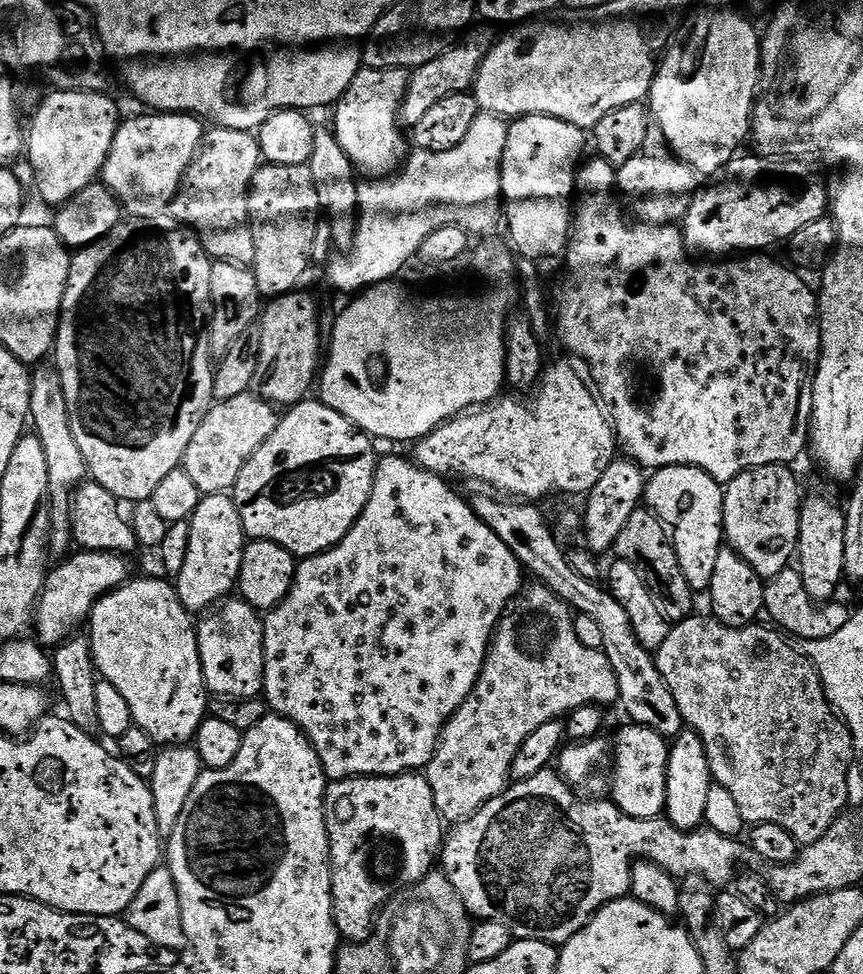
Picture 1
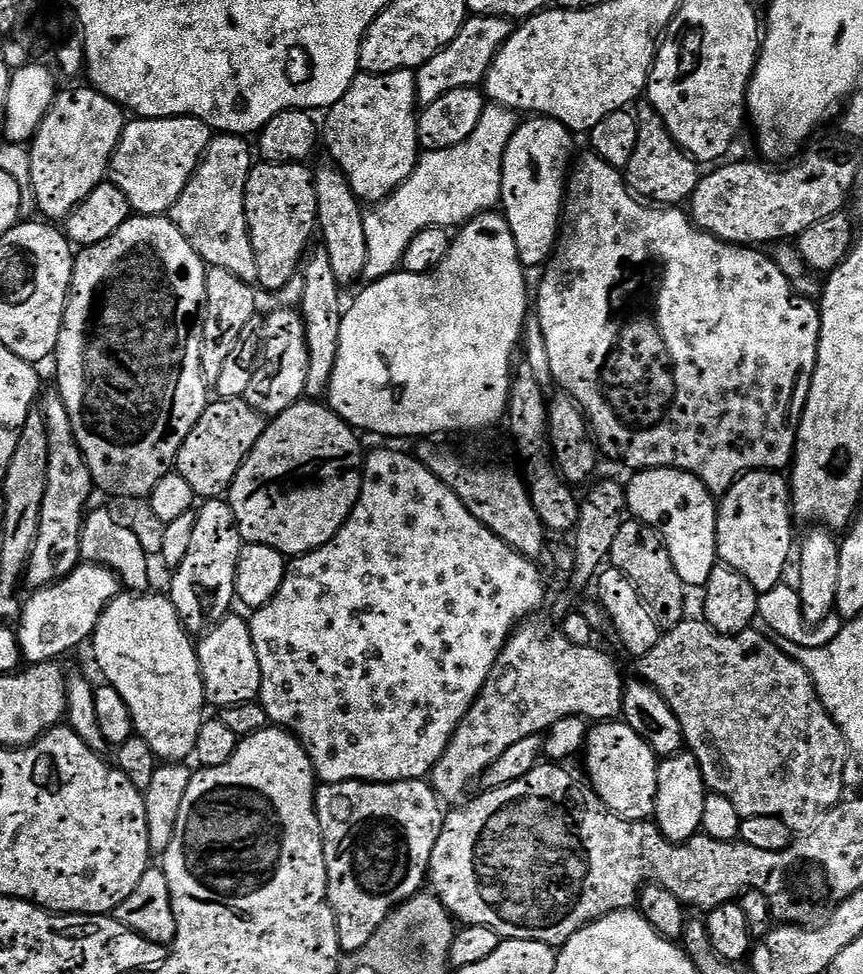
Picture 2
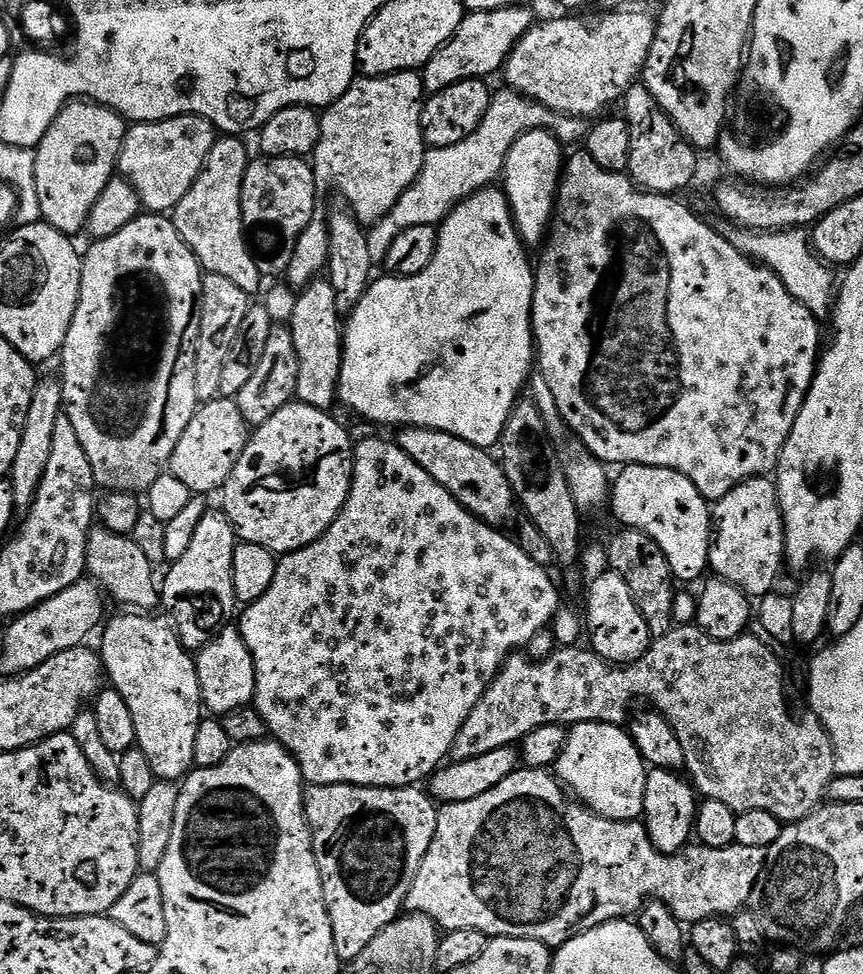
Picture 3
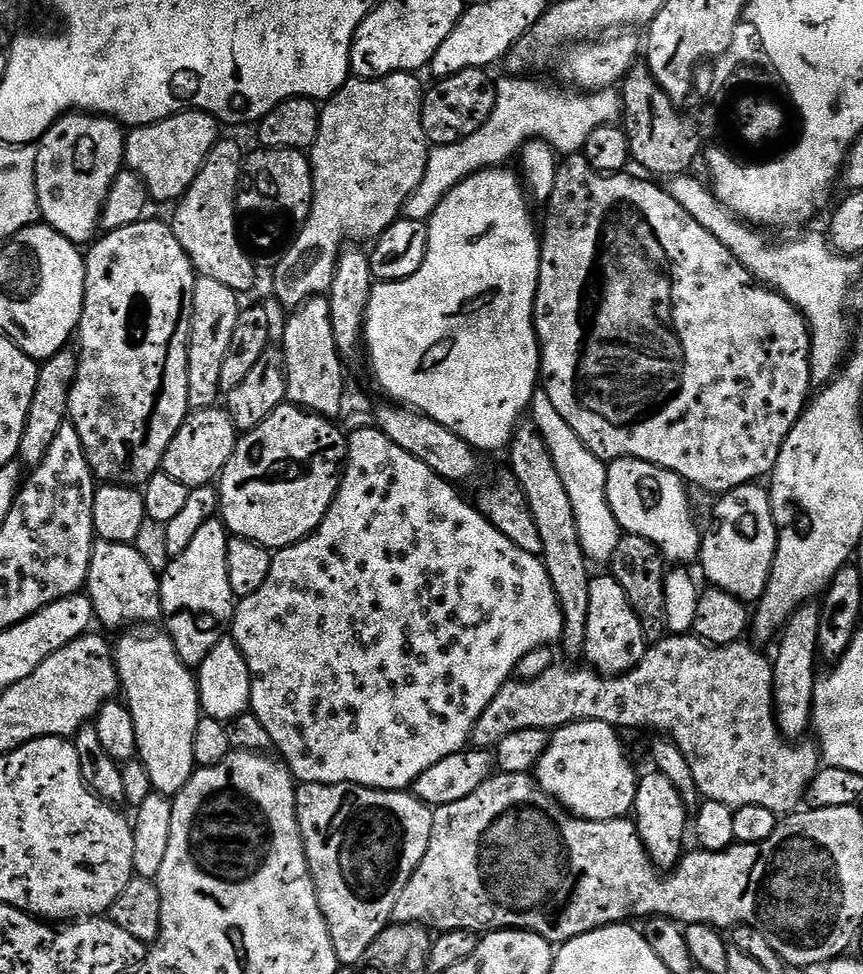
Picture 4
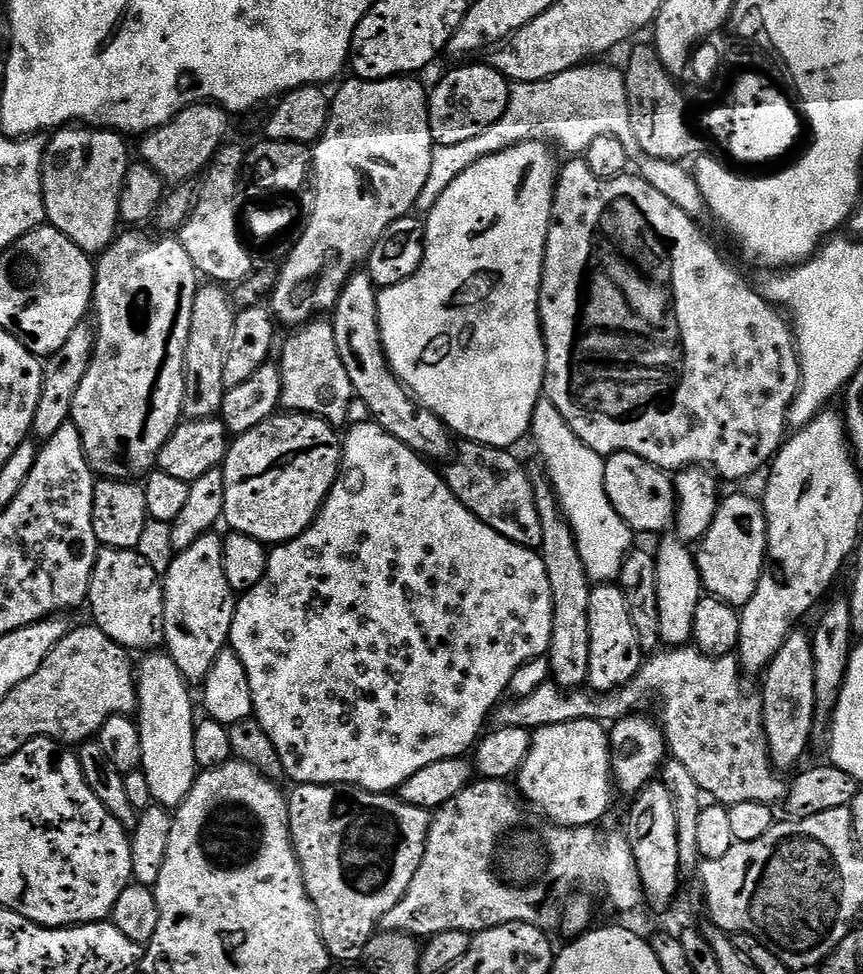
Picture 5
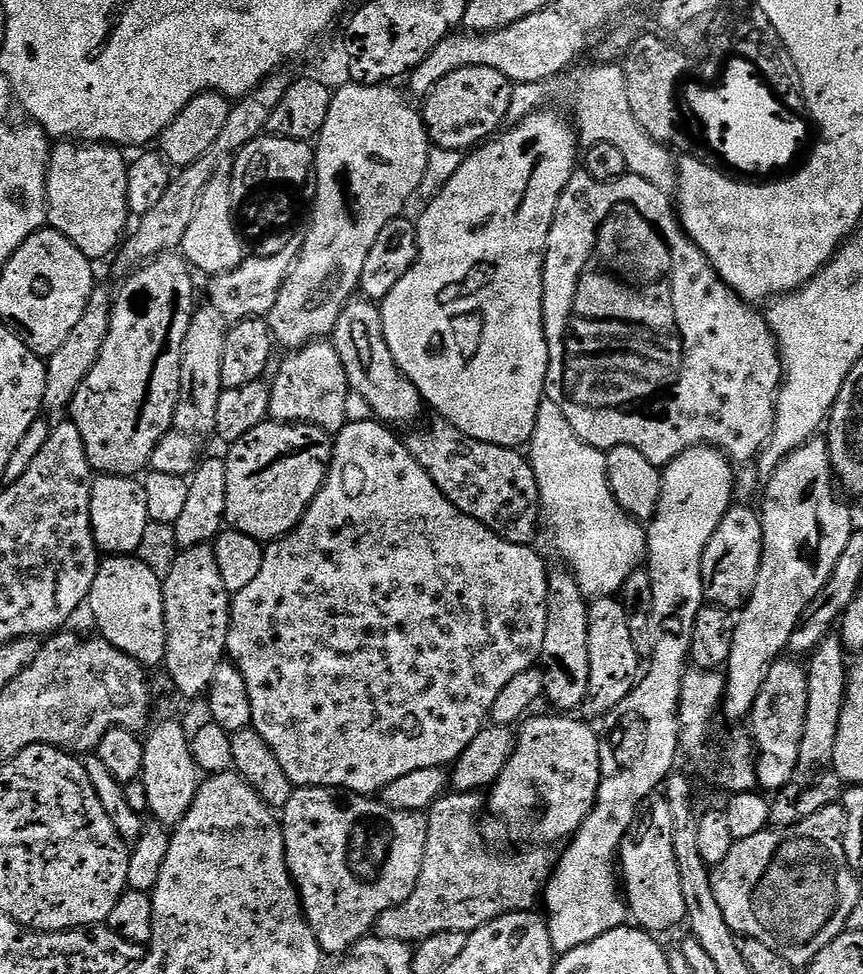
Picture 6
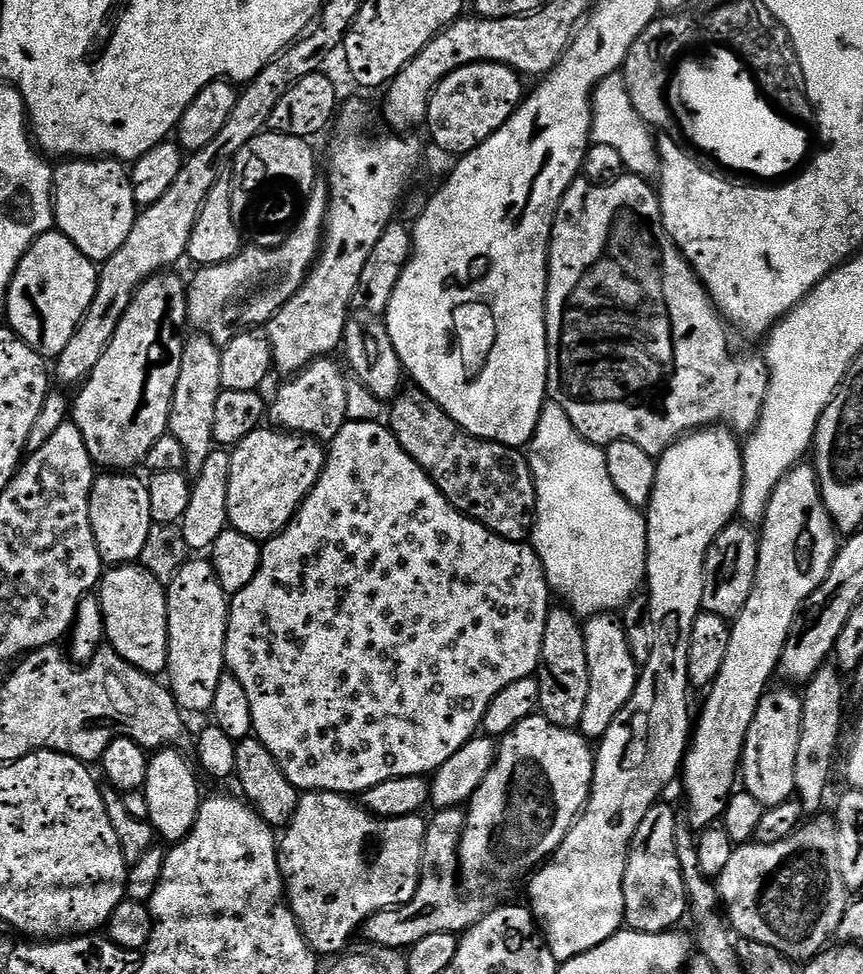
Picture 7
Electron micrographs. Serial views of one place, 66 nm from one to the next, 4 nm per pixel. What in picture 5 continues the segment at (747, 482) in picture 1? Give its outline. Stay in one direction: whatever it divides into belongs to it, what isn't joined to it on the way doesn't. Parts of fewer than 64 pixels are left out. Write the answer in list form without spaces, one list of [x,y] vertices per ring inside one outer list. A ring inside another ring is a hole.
[[[736,492],[733,496],[725,495],[717,504],[714,522],[710,522],[710,530],[703,540],[699,541],[694,555],[703,591],[709,596],[716,596],[732,608],[744,609],[750,598],[754,598],[754,590],[758,590],[758,582],[768,558],[768,523],[763,503],[757,497],[755,500],[744,492]]]

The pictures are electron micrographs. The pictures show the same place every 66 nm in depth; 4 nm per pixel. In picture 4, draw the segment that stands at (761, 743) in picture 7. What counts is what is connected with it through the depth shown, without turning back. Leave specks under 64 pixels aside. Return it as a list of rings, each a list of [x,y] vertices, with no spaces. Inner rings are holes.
[[[809,602],[794,610],[788,623],[779,633],[780,645],[772,660],[774,674],[774,700],[776,702],[776,725],[789,741],[796,742],[813,727],[812,707],[814,690],[818,679],[816,660],[818,661],[818,624],[820,622],[820,604]]]

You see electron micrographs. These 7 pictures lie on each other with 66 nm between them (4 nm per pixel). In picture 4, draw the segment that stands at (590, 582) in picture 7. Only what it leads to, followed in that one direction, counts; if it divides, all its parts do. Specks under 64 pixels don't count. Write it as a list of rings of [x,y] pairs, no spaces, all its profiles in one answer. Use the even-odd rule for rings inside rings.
[[[537,390],[532,396],[530,420],[536,424],[537,433],[553,456],[554,466],[557,467],[562,483],[566,486],[566,493],[570,496],[570,503],[574,510],[574,518],[577,519],[578,538],[581,539],[582,550],[589,561],[611,561],[622,533],[606,498],[608,464],[595,456],[580,441],[578,434],[570,430],[570,422],[566,422],[566,418],[558,414],[554,402],[550,402],[550,398],[543,390]]]

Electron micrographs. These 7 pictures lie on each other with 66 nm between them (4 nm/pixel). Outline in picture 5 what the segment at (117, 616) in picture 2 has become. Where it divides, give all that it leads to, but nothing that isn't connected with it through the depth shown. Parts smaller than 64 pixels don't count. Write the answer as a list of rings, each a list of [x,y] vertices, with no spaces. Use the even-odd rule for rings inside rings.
[[[160,650],[145,656],[148,657],[134,668],[137,706],[134,719],[140,736],[140,768],[146,778],[146,786],[150,786],[153,801],[161,808],[175,810],[186,798],[198,775],[193,748],[198,720],[192,717],[189,685],[176,663]]]

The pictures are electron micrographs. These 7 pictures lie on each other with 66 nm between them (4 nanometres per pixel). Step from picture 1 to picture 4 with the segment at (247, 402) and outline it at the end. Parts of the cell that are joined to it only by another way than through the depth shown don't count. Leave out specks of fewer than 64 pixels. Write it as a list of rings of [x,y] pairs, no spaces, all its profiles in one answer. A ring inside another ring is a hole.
[[[213,406],[189,411],[187,418],[166,446],[160,462],[161,469],[167,476],[174,478],[174,482],[182,482],[182,486],[190,490],[200,488],[203,484],[212,484],[230,460],[230,454],[236,449],[237,439],[234,422],[223,407]]]

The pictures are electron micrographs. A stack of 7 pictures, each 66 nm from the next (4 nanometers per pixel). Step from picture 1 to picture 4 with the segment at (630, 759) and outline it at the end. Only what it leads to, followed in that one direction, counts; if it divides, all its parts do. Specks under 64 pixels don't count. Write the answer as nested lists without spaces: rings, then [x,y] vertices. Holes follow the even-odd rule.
[[[579,720],[555,729],[551,733],[548,749],[536,763],[534,779],[541,790],[550,794],[567,812],[583,820],[622,820],[636,807],[636,785],[638,772],[628,761],[628,752],[620,741],[621,733],[606,722]]]

